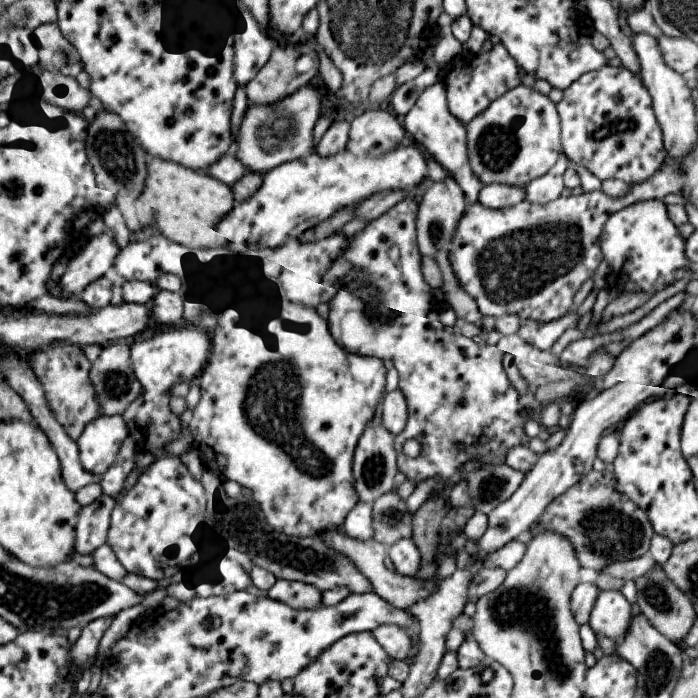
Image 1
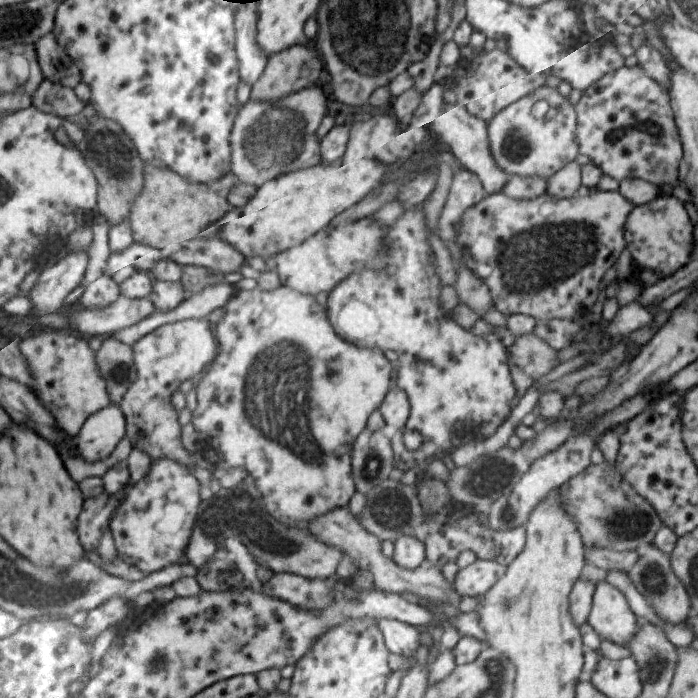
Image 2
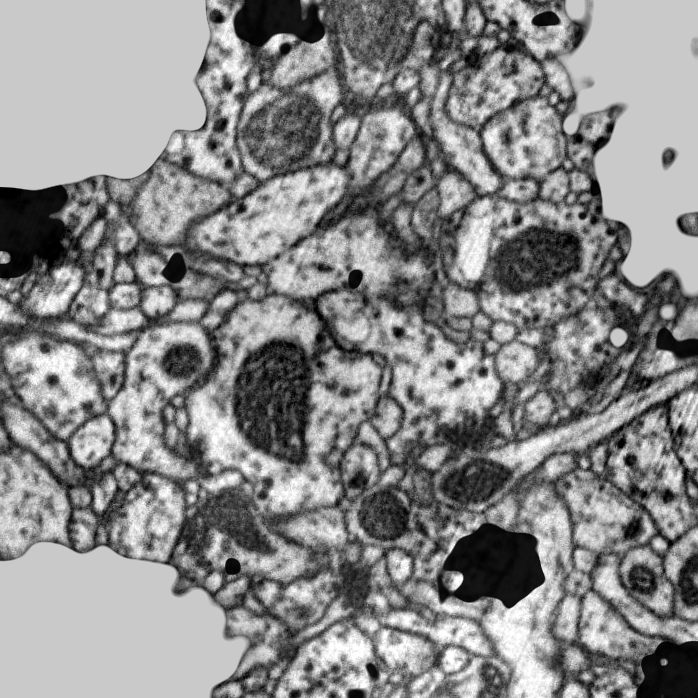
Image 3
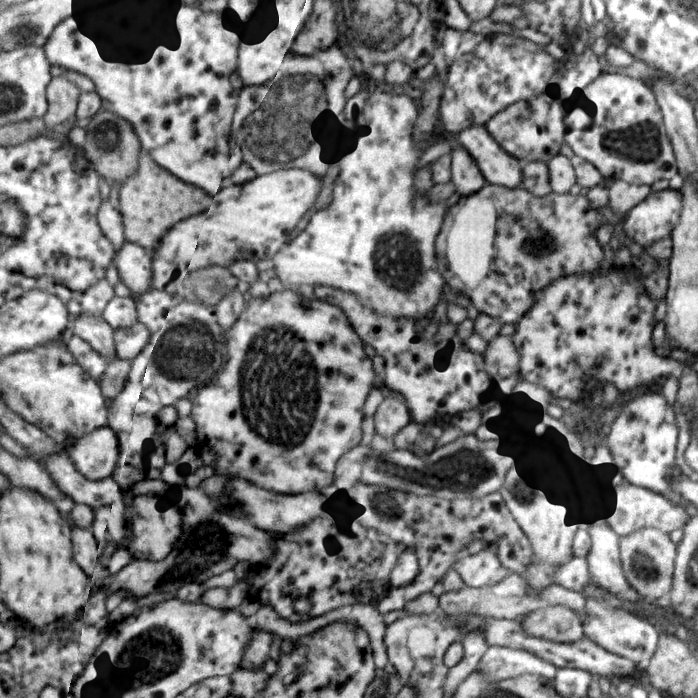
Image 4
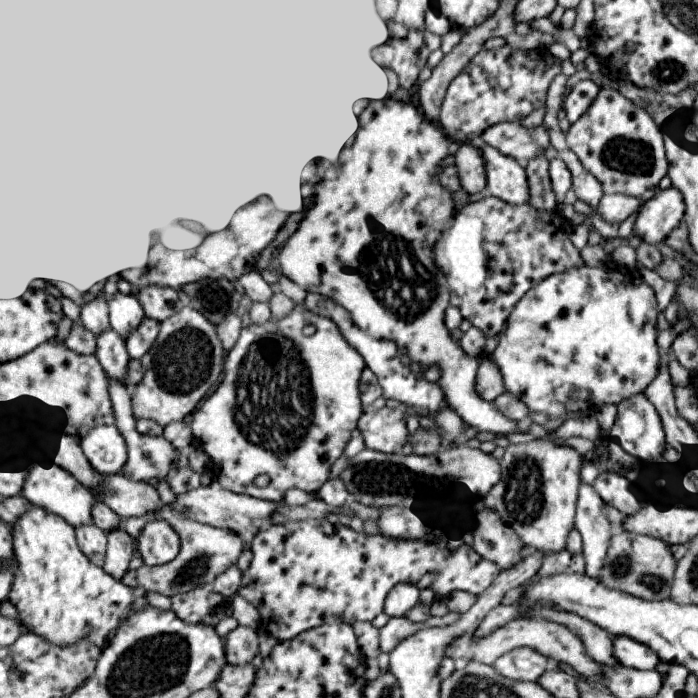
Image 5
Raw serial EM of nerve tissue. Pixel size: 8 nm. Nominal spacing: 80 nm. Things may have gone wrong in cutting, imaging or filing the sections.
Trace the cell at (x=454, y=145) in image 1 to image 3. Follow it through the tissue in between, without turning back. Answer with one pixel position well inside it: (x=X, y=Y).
(x=463, y=148)

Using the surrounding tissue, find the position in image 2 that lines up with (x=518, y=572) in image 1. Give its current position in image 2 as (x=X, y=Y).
(x=519, y=563)

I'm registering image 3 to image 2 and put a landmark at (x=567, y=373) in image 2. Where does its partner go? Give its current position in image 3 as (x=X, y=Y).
(x=557, y=379)

